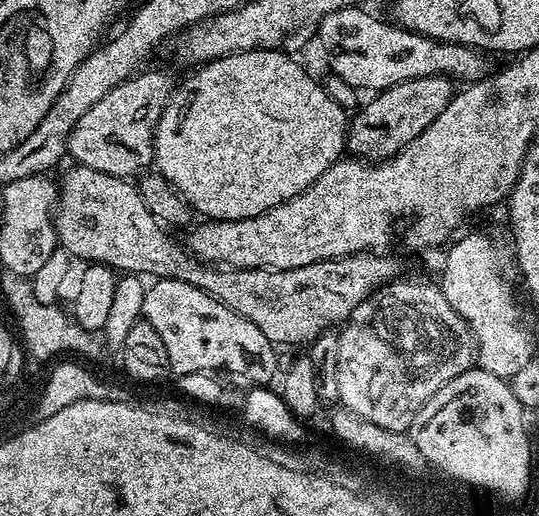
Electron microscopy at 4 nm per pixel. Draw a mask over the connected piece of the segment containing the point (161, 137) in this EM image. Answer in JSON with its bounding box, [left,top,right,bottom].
[153,50,348,222]

